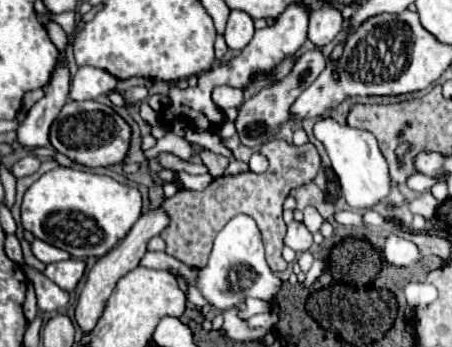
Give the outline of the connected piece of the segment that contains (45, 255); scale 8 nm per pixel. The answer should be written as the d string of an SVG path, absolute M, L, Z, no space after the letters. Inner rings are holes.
M34 238L34 242L32 242L32 254L34 254L40 262L44 262L44 264L60 262L60 260L68 260L68 258L70 258L68 252L64 252L64 250L60 250L60 248L54 248L54 246L50 246L50 244L38 240L38 238Z

